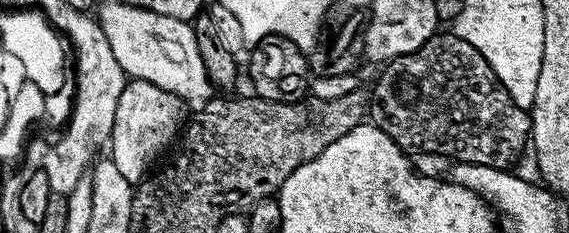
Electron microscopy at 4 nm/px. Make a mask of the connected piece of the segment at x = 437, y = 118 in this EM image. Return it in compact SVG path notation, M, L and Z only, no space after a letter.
M437 32L433 34L430 40L426 40L426 44L422 44L422 48L415 50L413 54L406 56L398 56L392 59L383 67L384 70L380 74L380 79L376 82L376 87L370 90L370 118L378 128L382 128L382 132L386 132L405 150L411 151L411 146L416 150L425 150L428 154L445 154L446 157L452 158L456 162L469 162L470 164L482 164L490 168L498 168L499 170L508 170L511 162L523 152L524 146L529 145L530 135L532 132L532 116L526 109L526 102L517 94L512 94L512 89L504 83L504 78L498 77L496 66L488 59L488 53L481 46L475 46L468 39L463 39L454 32Z

